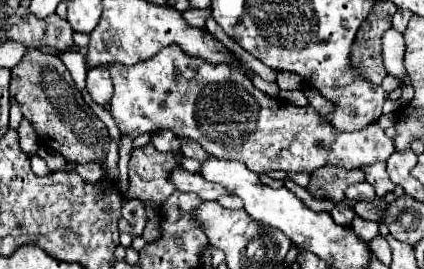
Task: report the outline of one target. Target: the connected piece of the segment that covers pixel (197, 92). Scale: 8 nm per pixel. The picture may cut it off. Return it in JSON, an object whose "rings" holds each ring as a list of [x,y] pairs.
{"rings":[[[176,44],[162,48],[154,58],[146,62],[134,66],[110,64],[108,70],[114,82],[110,114],[124,134],[136,138],[146,132],[154,134],[158,130],[172,130],[180,138],[190,138],[198,142],[208,154],[224,160],[238,160],[256,174],[264,174],[270,170],[310,174],[322,166],[338,166],[352,170],[380,160],[388,160],[388,156],[394,152],[392,140],[376,122],[356,132],[336,132],[336,128],[320,120],[318,112],[310,104],[298,108],[280,98],[270,98],[268,94],[256,90],[246,74],[226,64],[214,66],[200,58],[188,56],[180,52]]]}

